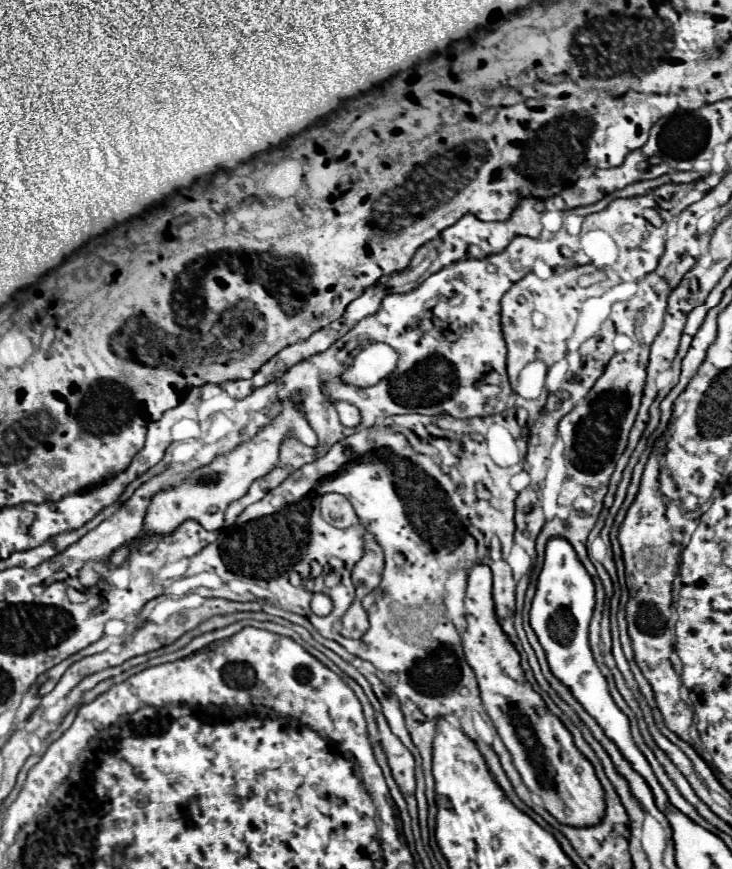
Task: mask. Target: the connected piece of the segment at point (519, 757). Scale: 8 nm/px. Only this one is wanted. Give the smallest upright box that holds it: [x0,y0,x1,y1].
[463,566,605,824]

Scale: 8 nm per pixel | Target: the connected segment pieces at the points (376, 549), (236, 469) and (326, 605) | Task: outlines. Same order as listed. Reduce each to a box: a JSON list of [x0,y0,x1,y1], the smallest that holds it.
[[351,534,384,608],[145,402,317,534],[311,594,333,616]]

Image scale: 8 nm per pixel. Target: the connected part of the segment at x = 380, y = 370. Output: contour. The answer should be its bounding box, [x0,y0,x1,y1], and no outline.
[341,343,397,387]

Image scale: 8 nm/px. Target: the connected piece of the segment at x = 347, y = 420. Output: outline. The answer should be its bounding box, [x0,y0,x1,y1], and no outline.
[337,402,361,428]

